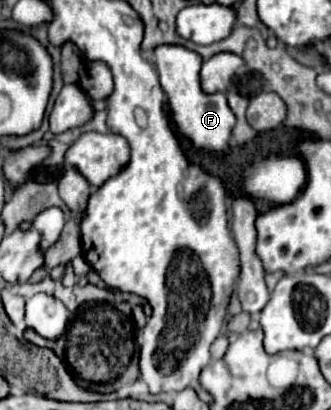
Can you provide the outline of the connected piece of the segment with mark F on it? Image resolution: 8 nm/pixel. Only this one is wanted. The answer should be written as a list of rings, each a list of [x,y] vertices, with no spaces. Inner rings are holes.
[[[161,45],[155,49],[155,67],[159,71],[161,87],[167,95],[175,131],[181,137],[189,139],[195,149],[201,149],[213,157],[219,157],[229,147],[229,137],[235,125],[235,115],[229,109],[227,97],[223,93],[205,93],[201,89],[201,77],[199,77],[201,63],[203,59],[197,53],[181,45]]]

